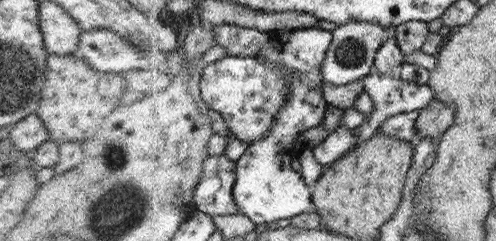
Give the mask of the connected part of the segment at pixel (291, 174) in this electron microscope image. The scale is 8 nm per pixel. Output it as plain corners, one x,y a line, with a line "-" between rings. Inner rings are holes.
321,27
299,30
269,31
271,40
259,54
283,69
277,70
283,75
290,86
288,104
277,117
272,132
263,140
253,142
245,154
238,160
238,179
234,188
236,201
245,213
256,224
267,224
295,218
299,214
312,212
314,197
309,190
308,182
302,172
293,168
293,160
306,150
305,144
299,141
303,132
310,131
325,122
327,106
331,105
323,92
325,78
323,78
322,64
327,58
333,44
333,31
-
295,73
295,77
290,74

